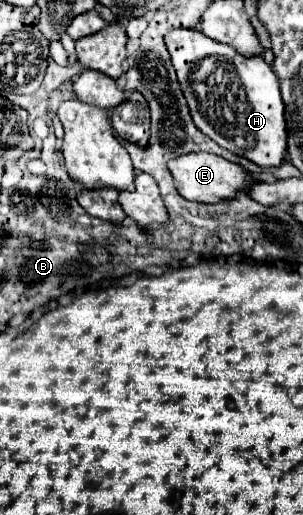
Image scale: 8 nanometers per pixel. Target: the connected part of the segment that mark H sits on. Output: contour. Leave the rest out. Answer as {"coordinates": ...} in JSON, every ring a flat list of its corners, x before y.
{"coordinates":[[174,28,166,36,180,88,198,130,218,146,246,156,258,166,278,166,286,152,284,104,278,78,262,56,242,56,228,44,210,40,196,28]]}

